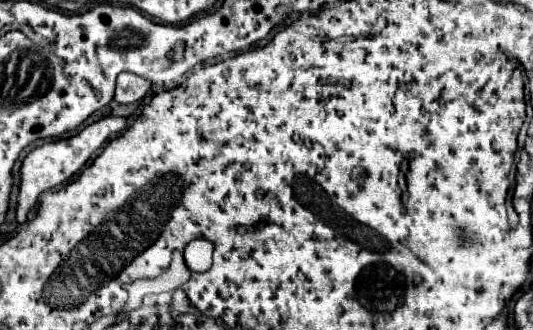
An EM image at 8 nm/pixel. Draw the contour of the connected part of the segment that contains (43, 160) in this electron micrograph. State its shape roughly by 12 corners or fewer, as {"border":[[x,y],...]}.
{"border":[[105,117],[33,149],[21,165],[17,221],[67,183],[127,125]]}

